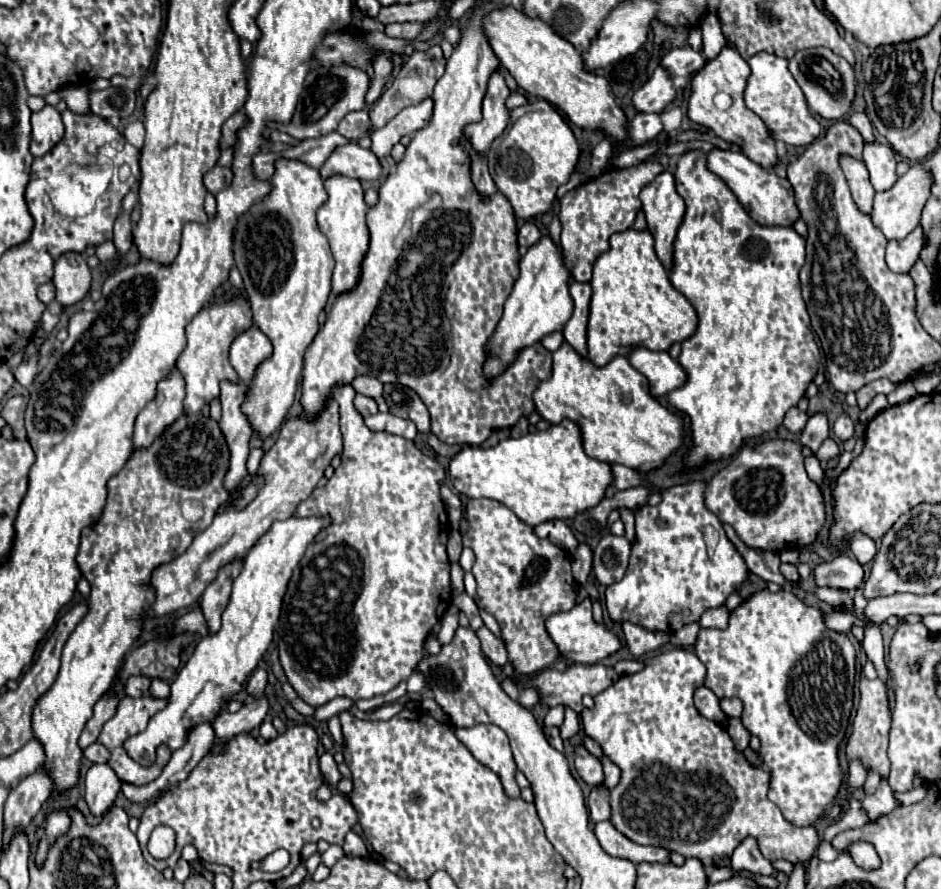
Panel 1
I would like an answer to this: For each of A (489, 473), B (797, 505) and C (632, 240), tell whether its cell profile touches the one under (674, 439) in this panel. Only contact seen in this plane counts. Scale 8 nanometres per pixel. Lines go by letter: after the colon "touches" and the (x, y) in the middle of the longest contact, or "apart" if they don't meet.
A: touches (581, 440)
B: apart
C: touches (607, 363)

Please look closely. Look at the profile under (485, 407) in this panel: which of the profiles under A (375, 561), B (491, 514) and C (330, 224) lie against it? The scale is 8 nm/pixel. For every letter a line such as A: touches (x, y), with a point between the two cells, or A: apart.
A: touches (338, 386)
B: apart
C: touches (362, 258)

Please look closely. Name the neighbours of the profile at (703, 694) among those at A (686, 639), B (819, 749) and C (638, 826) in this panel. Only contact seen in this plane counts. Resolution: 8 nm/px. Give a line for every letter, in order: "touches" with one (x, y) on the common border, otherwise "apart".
A: apart
B: touches (711, 690)
C: touches (700, 712)

